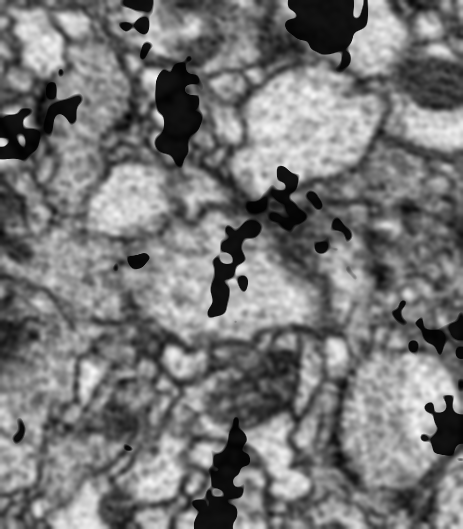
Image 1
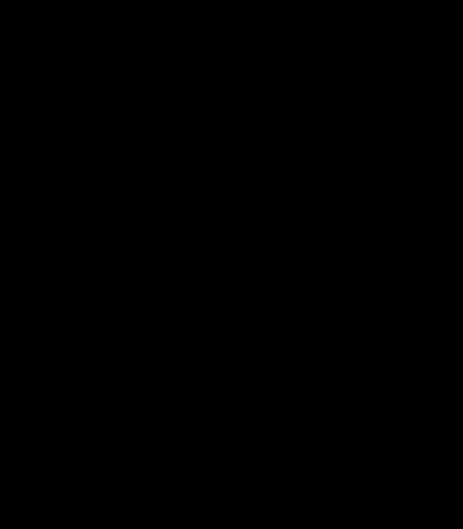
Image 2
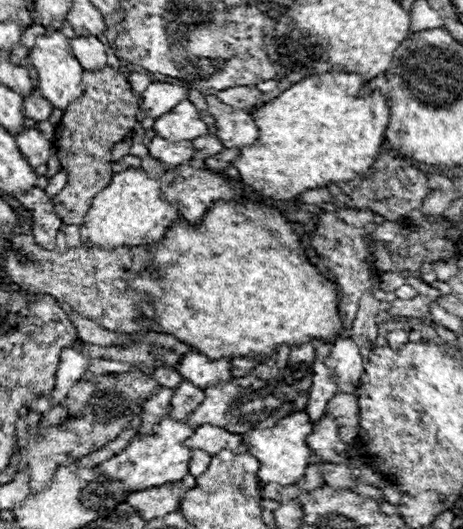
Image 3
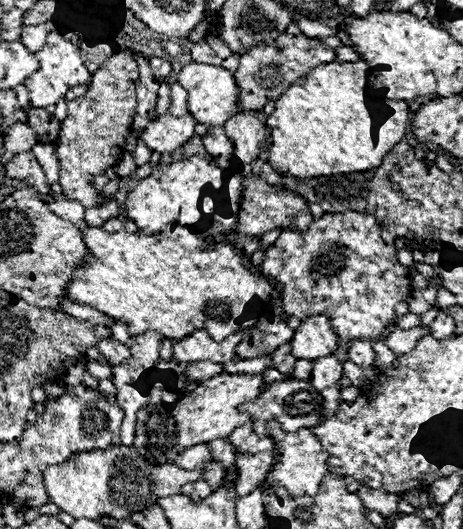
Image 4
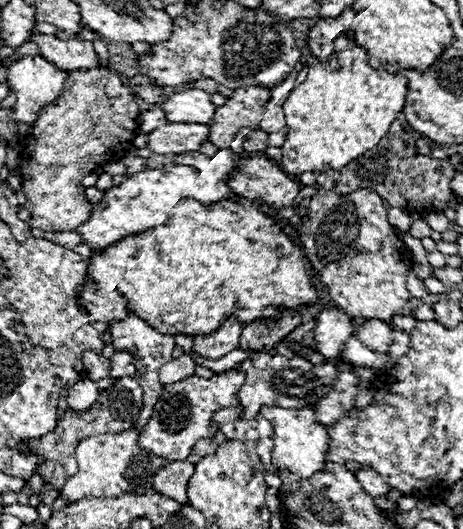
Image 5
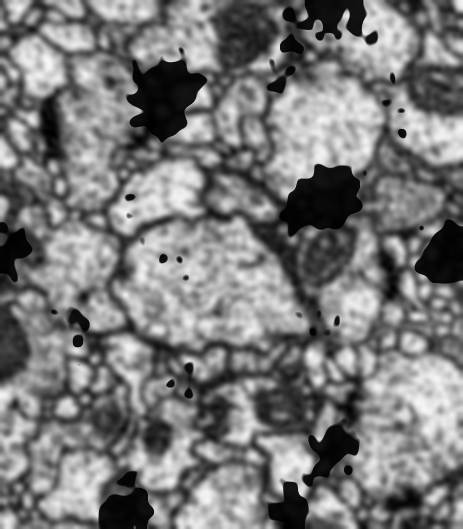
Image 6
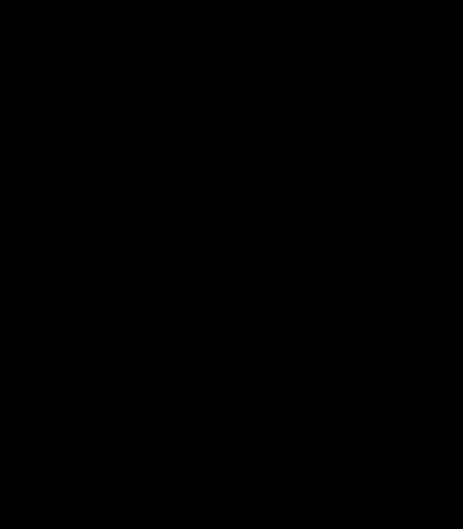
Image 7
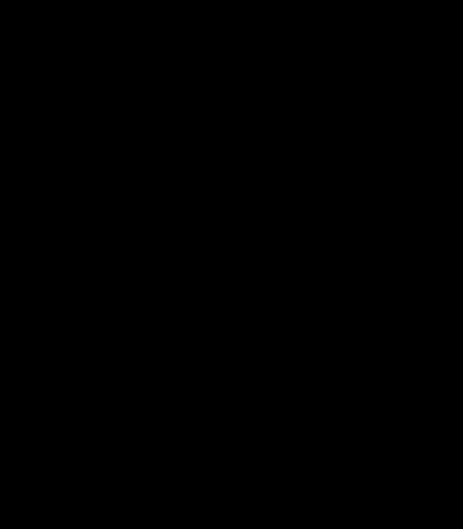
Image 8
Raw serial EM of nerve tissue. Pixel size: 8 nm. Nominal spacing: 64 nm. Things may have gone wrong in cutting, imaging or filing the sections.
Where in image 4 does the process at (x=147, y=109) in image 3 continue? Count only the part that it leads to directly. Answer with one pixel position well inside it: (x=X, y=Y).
(x=211, y=93)

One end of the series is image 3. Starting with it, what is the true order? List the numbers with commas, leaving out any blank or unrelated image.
3, 1, 6, 5, 4

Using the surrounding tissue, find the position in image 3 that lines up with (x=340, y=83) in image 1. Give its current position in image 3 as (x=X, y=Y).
(x=350, y=86)

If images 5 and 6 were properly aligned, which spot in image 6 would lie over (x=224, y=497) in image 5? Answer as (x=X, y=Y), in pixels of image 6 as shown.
(x=217, y=528)

